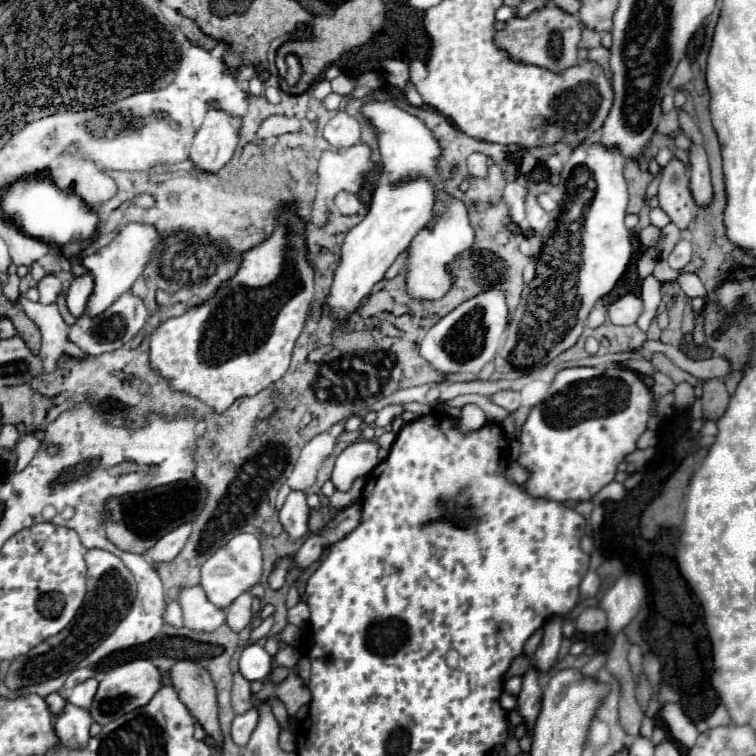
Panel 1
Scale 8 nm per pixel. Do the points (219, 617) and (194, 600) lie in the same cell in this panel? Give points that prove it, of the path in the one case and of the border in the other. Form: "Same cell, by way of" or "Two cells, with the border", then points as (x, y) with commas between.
Same cell, by way of (206, 621)

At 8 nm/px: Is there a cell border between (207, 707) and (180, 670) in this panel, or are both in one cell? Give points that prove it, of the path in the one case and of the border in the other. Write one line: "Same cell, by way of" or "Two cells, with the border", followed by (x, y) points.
Same cell, by way of (200, 686)

